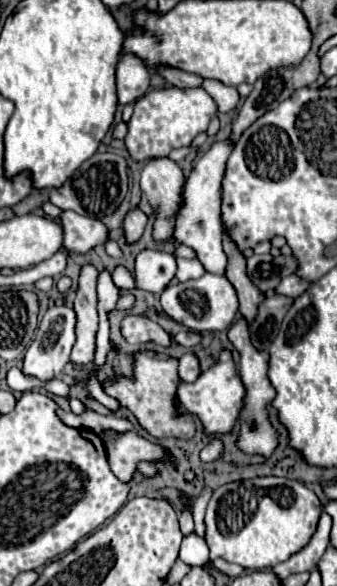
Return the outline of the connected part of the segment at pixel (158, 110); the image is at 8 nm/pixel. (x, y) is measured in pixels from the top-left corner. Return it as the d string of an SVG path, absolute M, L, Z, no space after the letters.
M203 87L193 89L151 89L139 101L135 101L135 111L127 123L125 147L135 161L147 161L155 157L165 157L173 149L185 147L193 141L199 131L207 131L211 117L215 117L217 105L207 95Z

